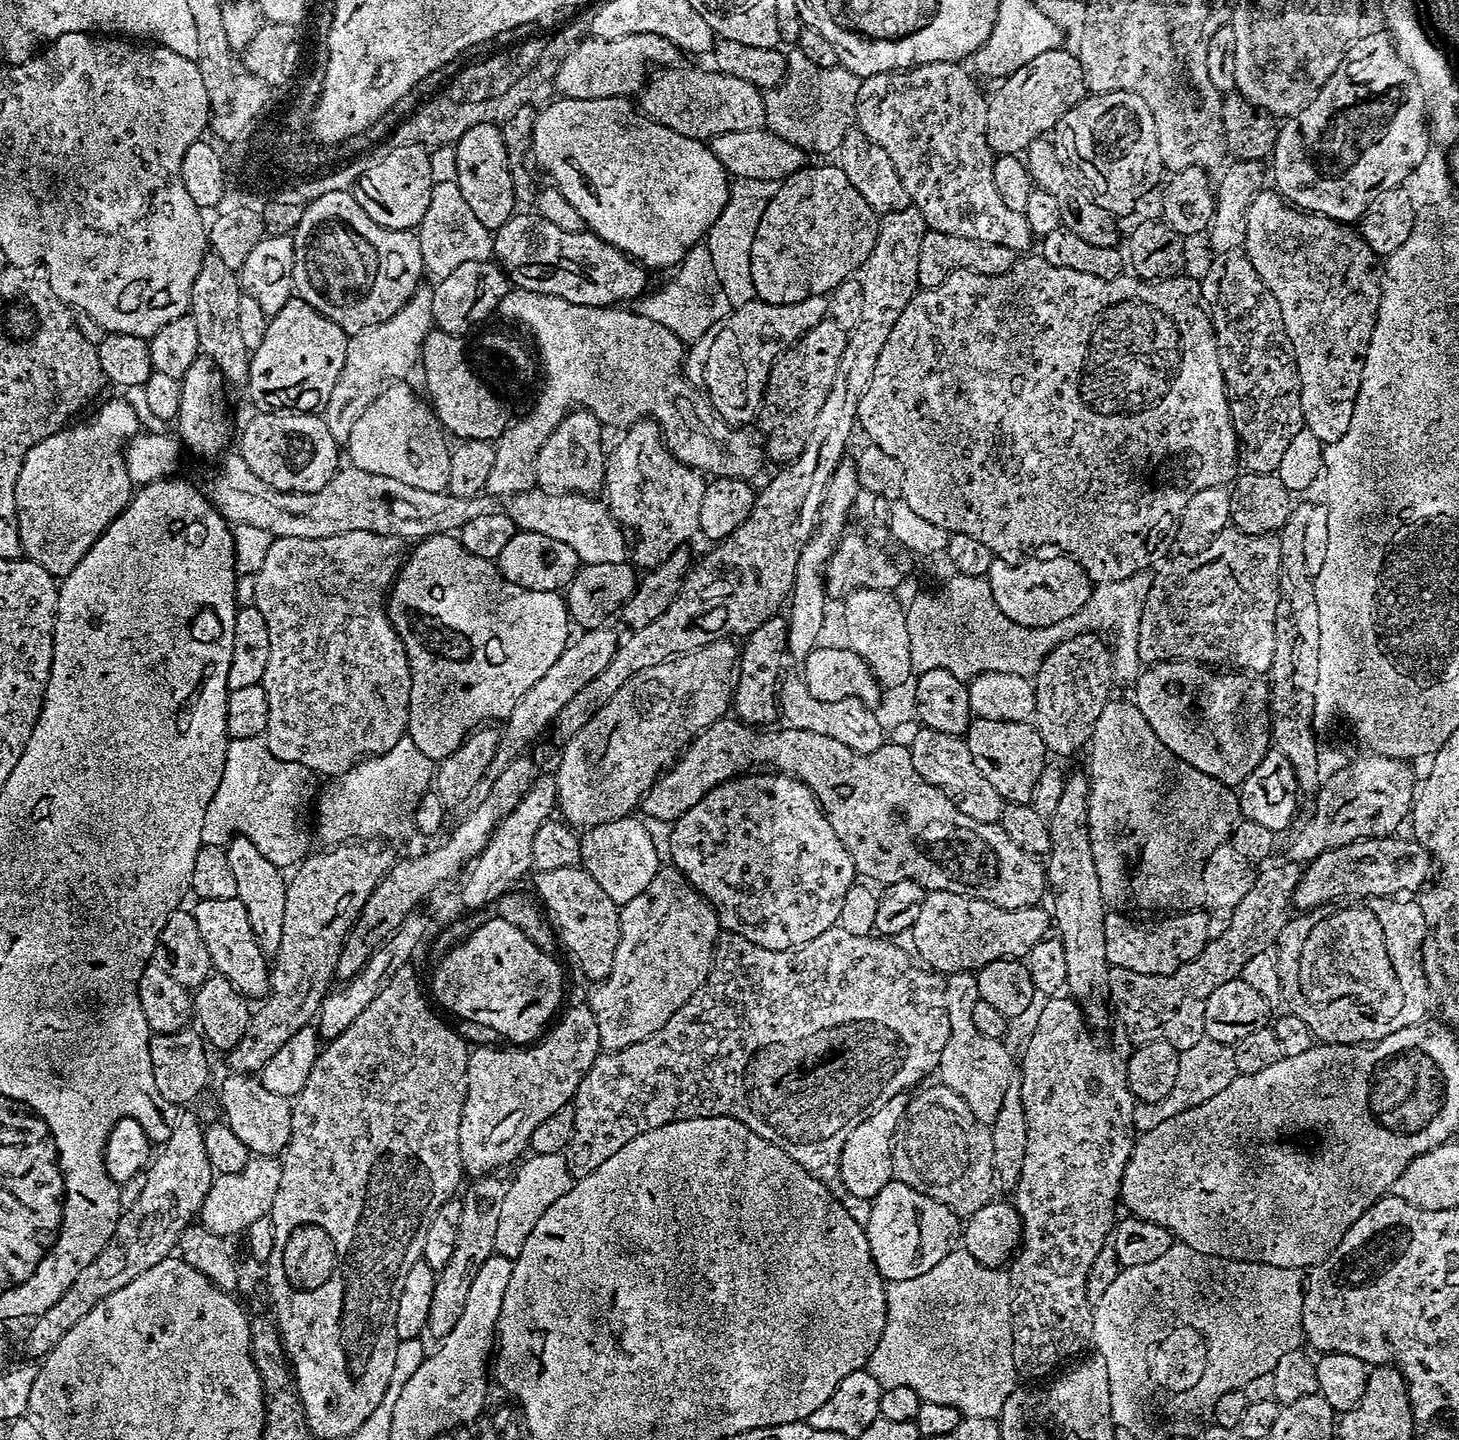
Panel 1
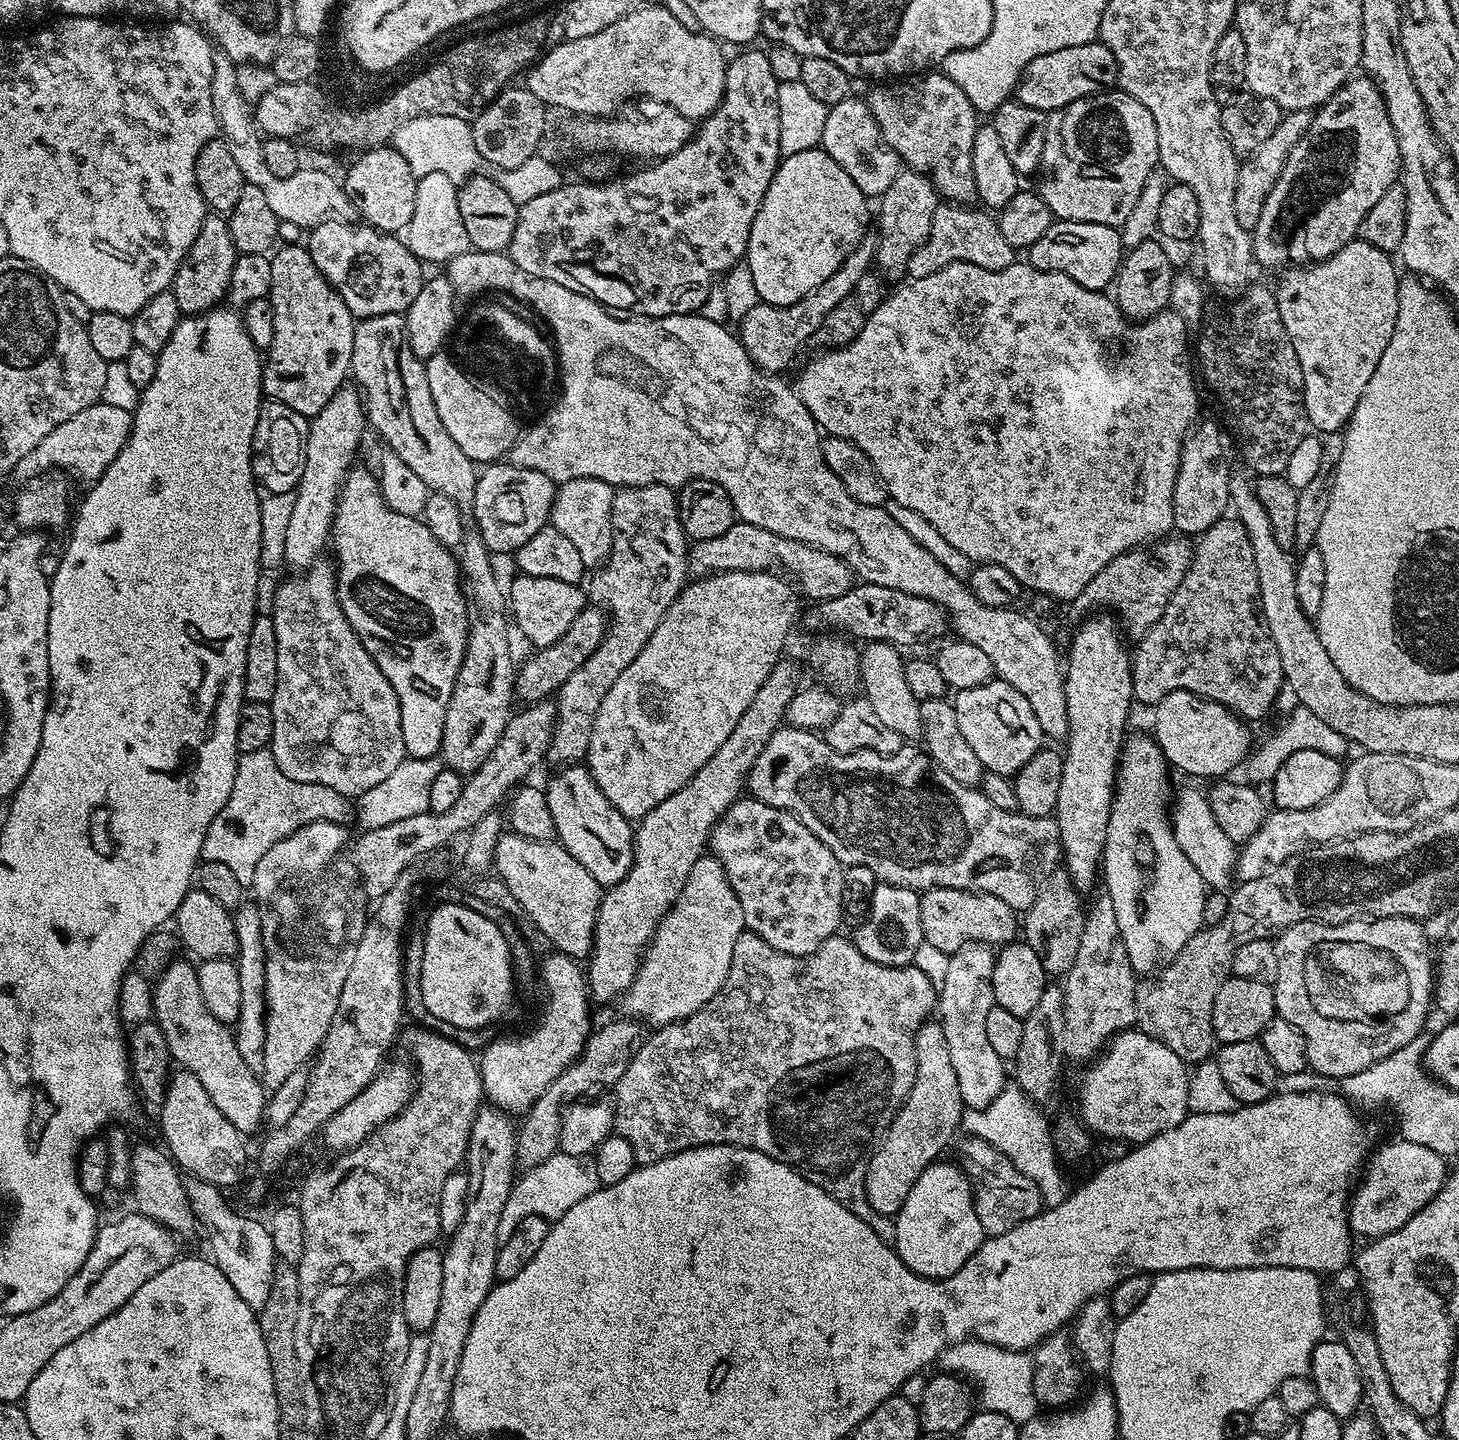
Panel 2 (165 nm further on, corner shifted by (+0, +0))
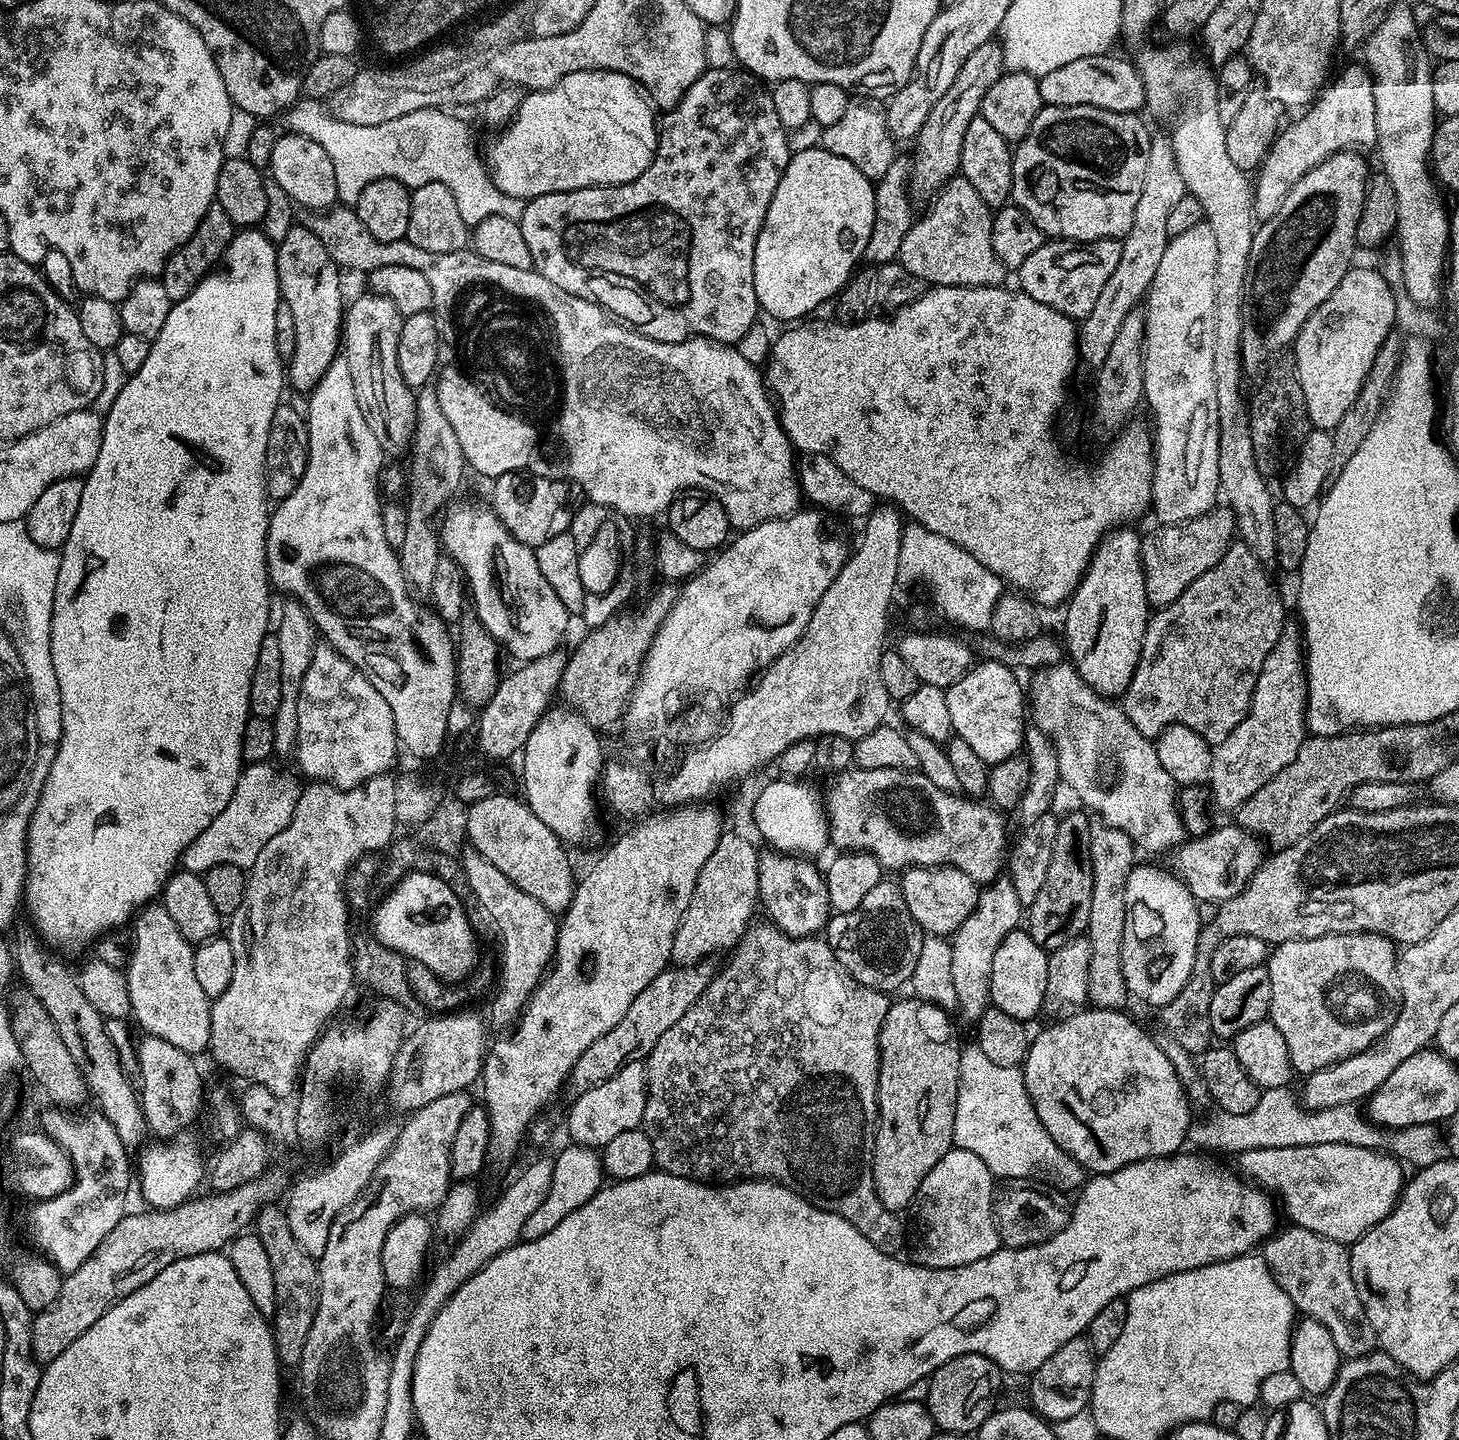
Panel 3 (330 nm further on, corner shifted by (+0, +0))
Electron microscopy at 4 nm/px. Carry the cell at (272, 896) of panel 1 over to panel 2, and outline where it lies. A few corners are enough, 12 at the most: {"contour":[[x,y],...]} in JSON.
{"contour":[[244,902],[232,917],[240,1009],[238,1054],[266,1070],[263,911]]}

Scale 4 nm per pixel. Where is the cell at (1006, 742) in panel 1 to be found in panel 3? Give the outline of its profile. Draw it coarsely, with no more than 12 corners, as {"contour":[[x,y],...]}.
{"contour":[[973,663],[946,689],[955,735],[989,766],[1024,748],[1013,669]]}

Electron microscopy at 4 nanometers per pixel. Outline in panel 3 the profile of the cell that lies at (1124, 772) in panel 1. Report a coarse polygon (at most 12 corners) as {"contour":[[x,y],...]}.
{"contour":[[1179,875],[1126,878],[1122,974],[1163,1006],[1194,966],[1202,927]]}

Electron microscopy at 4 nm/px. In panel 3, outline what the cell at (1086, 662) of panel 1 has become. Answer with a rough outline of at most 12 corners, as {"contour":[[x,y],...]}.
{"contour":[[1227,506],[1140,541],[1148,603],[1174,602],[1237,535]]}

